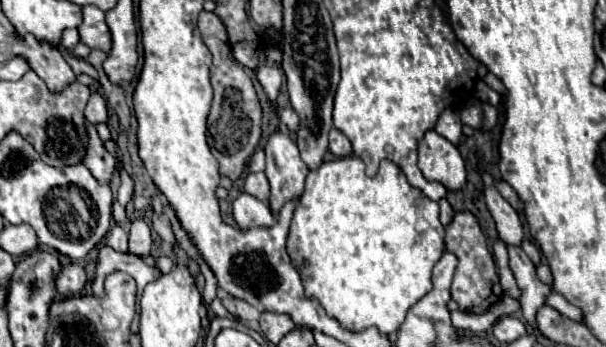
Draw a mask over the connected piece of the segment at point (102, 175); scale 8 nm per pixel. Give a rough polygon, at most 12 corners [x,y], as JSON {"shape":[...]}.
{"shape":[[87,123],[89,147],[83,165],[99,183],[111,183],[115,159]]}

